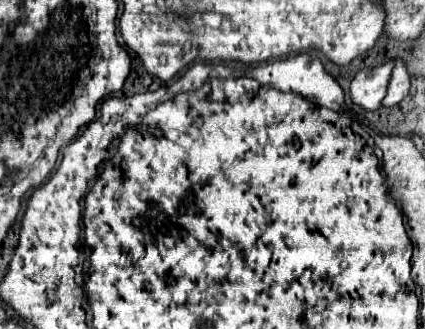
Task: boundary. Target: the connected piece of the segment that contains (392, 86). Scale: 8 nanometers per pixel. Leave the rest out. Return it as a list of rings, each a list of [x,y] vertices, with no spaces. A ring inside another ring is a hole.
[[[397,60],[395,62],[395,68],[393,68],[393,74],[391,74],[391,82],[389,82],[389,88],[387,88],[387,96],[383,98],[383,106],[385,108],[393,108],[397,106],[407,94],[409,94],[409,74],[405,70],[405,62],[403,60]]]

